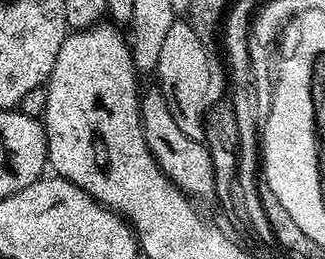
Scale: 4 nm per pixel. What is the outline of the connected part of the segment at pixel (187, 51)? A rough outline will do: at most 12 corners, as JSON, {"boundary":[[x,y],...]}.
{"boundary":[[173,21],[154,71],[178,128],[205,141],[224,94],[220,62]]}

